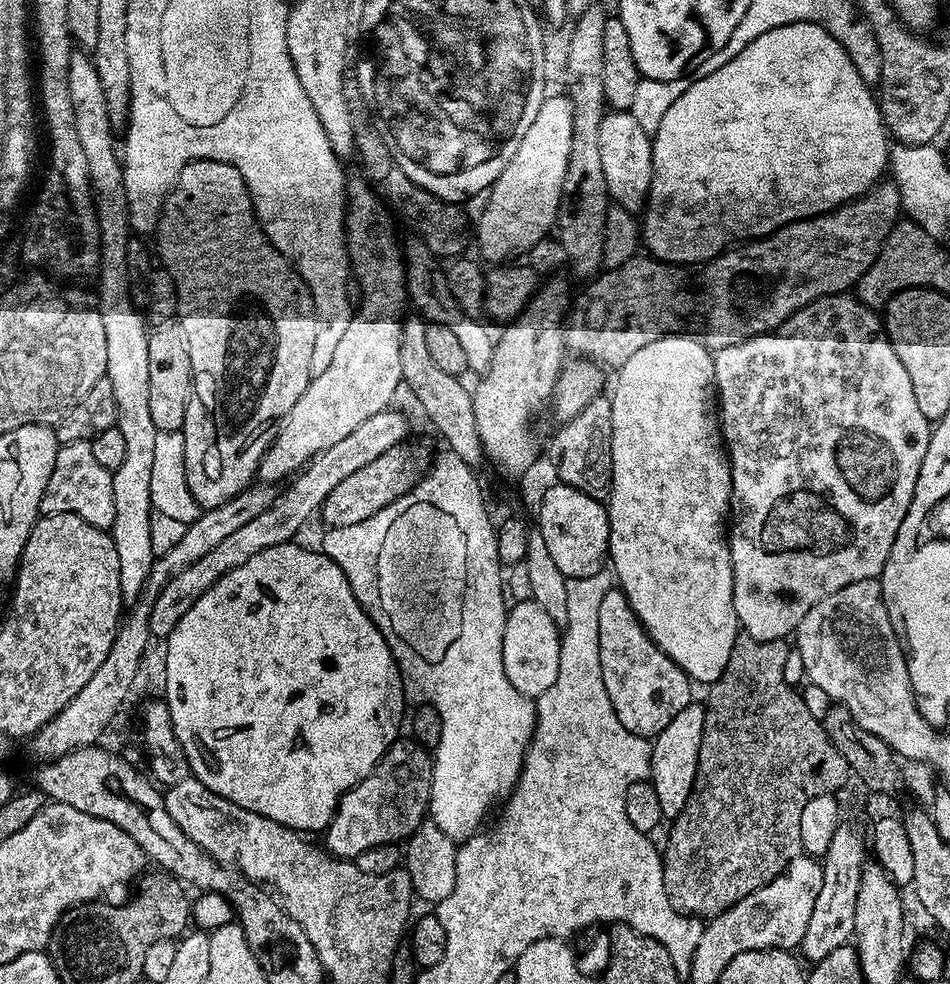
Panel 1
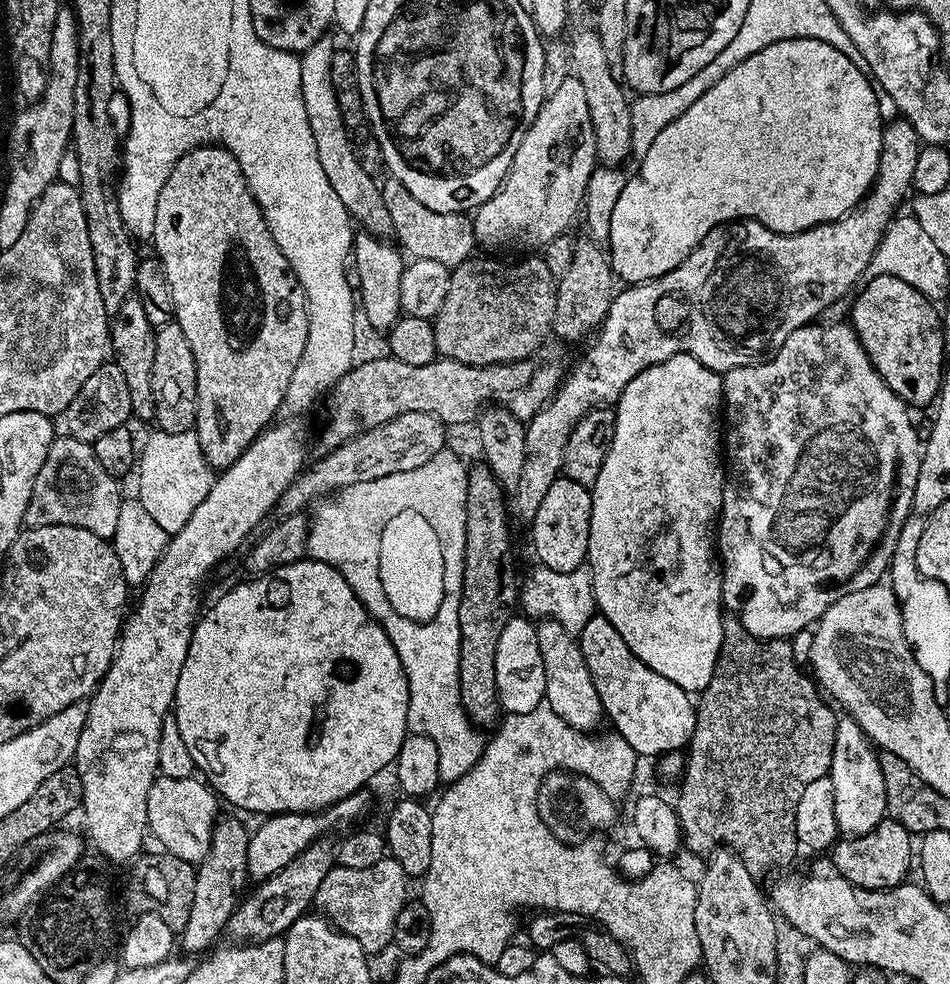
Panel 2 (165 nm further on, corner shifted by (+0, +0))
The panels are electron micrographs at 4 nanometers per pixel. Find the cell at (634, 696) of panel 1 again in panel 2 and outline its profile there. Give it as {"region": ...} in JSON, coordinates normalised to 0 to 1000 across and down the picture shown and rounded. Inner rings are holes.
{"region":[[[626,624],[620,628],[608,649],[637,729],[644,731],[648,739],[645,740],[647,747],[659,750],[675,769],[686,770],[715,764],[727,753],[733,737],[729,708],[718,697],[705,693],[705,689],[697,689],[697,685],[684,681],[680,673],[673,671],[638,627]]]}

